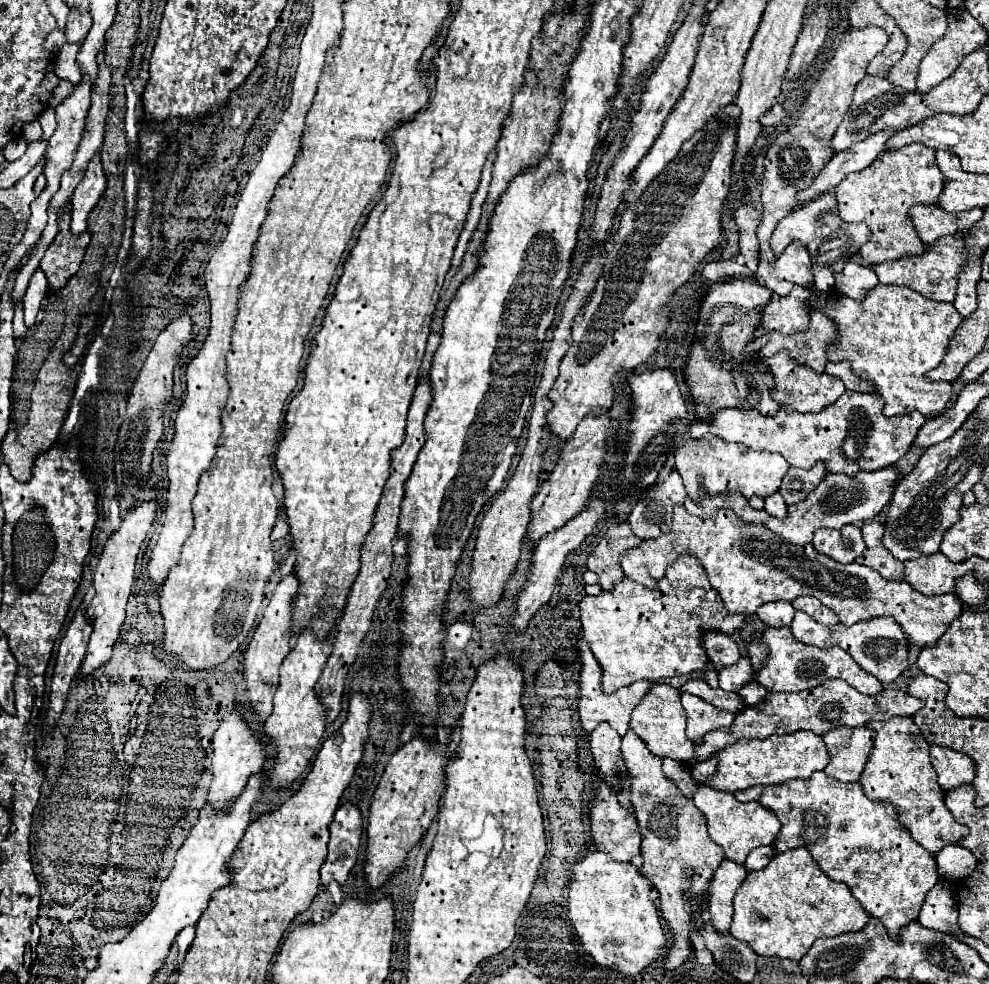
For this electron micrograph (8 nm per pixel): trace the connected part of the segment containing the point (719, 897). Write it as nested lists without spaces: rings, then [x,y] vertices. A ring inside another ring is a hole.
[[[723,860],[709,886],[711,926],[717,934],[727,934],[733,916],[733,896],[747,876],[747,868],[733,860]]]

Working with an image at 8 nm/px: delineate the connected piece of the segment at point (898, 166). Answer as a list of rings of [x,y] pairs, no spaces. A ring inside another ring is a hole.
[[[909,144],[897,152],[883,152],[869,168],[847,176],[837,188],[839,216],[843,222],[865,222],[871,230],[869,240],[859,248],[859,254],[869,266],[925,252],[925,244],[917,236],[907,210],[913,204],[937,204],[941,194],[941,170],[935,160],[935,150],[921,144]]]

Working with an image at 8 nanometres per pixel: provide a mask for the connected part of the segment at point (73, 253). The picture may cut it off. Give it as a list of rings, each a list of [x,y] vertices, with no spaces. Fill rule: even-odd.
[[[70,200],[64,212],[59,214],[59,234],[53,240],[53,244],[49,244],[45,256],[41,258],[41,264],[39,264],[39,268],[45,272],[51,292],[61,290],[67,284],[67,280],[77,274],[85,248],[89,244],[89,232],[83,232],[79,236],[71,234],[71,230],[69,230],[71,208]]]

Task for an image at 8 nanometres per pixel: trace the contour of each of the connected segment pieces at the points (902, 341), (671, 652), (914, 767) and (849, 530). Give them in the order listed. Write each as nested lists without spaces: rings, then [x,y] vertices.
[[[809,286],[811,296],[805,304],[809,310],[821,310],[837,324],[837,342],[827,346],[827,360],[849,360],[853,372],[861,378],[869,378],[877,386],[877,394],[885,400],[883,414],[897,416],[913,410],[925,418],[941,414],[951,402],[951,384],[925,380],[925,372],[935,368],[947,352],[947,344],[953,332],[961,324],[959,312],[949,302],[933,302],[907,286],[883,286],[871,288],[863,300],[839,296],[831,300]]]
[[[679,556],[665,572],[665,576],[657,582],[655,590],[639,586],[637,582],[625,578],[617,582],[611,590],[601,592],[599,596],[585,596],[579,604],[581,608],[581,634],[589,642],[593,656],[601,666],[601,690],[615,692],[621,686],[629,686],[637,680],[659,680],[681,676],[687,672],[697,672],[707,666],[707,654],[701,646],[701,636],[707,630],[719,630],[725,634],[733,634],[745,622],[743,614],[731,614],[725,610],[719,594],[715,600],[707,598],[707,592],[713,590],[709,578],[695,556]]]
[[[893,718],[885,722],[869,722],[867,728],[875,730],[875,744],[861,774],[861,786],[865,796],[873,802],[893,804],[899,816],[899,824],[909,830],[911,838],[921,844],[933,858],[947,844],[957,844],[969,834],[969,828],[957,824],[945,806],[945,794],[941,792],[935,770],[929,760],[929,744],[921,736],[911,718]]]
[[[847,524],[839,530],[829,530],[829,528],[819,528],[813,538],[813,546],[817,552],[829,556],[831,560],[839,564],[849,564],[853,562],[863,550],[865,542],[861,538],[861,530],[853,524]]]

